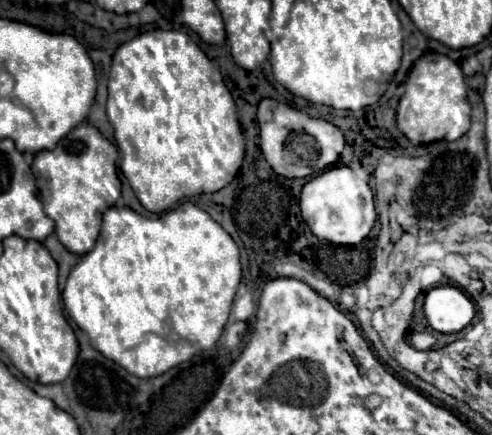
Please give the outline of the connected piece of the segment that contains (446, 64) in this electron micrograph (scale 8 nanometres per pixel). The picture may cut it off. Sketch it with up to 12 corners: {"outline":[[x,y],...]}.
{"outline":[[426,52],[396,112],[412,144],[470,128],[460,66]]}

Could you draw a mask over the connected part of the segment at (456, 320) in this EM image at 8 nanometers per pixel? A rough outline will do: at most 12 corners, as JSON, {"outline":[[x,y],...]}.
{"outline":[[454,286],[426,294],[424,316],[436,332],[460,332],[472,300]]}

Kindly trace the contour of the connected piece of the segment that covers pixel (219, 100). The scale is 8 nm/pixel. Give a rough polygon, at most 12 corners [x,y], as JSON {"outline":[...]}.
{"outline":[[186,32],[118,46],[106,114],[148,212],[218,192],[244,134]]}

